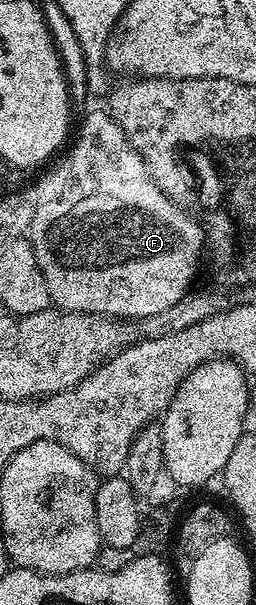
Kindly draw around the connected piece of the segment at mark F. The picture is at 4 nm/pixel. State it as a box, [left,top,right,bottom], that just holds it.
[44,111,204,320]

